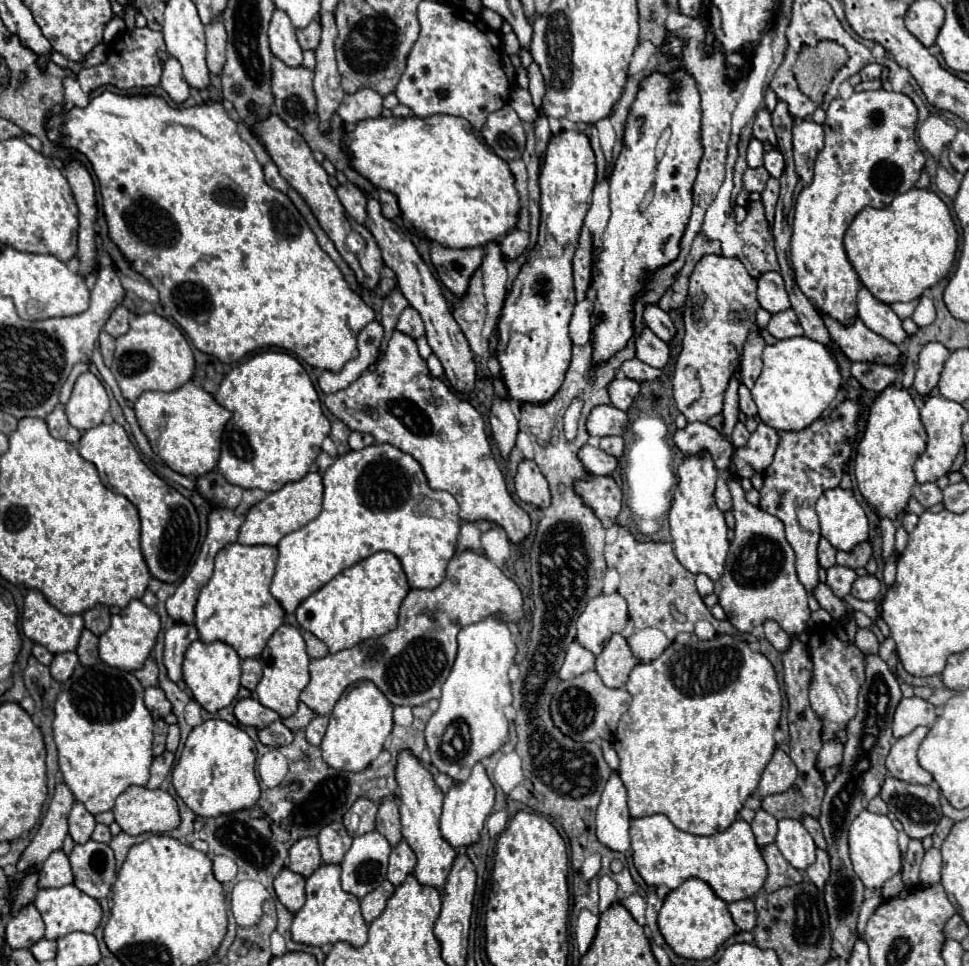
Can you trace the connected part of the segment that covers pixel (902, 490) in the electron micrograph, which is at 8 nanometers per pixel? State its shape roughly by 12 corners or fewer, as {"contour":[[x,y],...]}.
{"contour":[[907,389],[869,407],[855,477],[879,517],[907,507],[925,429]]}

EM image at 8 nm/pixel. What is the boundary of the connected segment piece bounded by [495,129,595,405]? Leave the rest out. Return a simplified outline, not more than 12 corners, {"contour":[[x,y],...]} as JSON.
{"contour":[[551,135],[539,239],[497,325],[503,399],[545,405],[571,359],[571,257],[595,155]]}

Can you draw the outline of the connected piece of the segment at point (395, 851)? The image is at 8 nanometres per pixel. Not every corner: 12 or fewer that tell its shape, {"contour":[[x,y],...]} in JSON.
{"contour":[[405,841],[391,849],[389,881],[399,887],[413,873],[415,853]]}

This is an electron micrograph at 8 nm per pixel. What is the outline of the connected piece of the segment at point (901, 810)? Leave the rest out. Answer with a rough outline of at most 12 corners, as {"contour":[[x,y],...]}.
{"contour":[[889,775],[879,797],[917,841],[943,817],[939,791]]}

